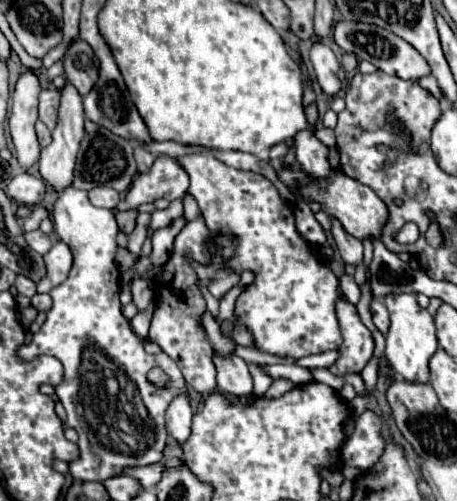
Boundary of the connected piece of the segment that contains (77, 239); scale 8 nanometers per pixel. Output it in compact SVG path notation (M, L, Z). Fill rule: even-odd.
M67 188L61 192L59 200L55 202L55 208L53 208L53 224L55 224L55 232L59 234L61 240L65 240L65 244L71 248L71 254L73 254L73 266L71 266L71 272L69 272L69 278L59 286L59 288L53 288L49 294L53 298L53 308L47 312L47 320L45 324L41 326L41 330L37 334L33 334L33 342L29 346L21 346L19 348L19 356L23 360L33 360L35 356L41 356L41 354L49 354L49 356L55 356L64 368L64 380L61 384L55 387L55 393L62 403L66 411L65 423L68 427L75 429L78 433L77 445L80 450L80 456L76 461L69 463L69 474L77 480L77 482L105 482L109 478L115 478L115 476L121 476L125 468L129 466L149 466L149 464L157 464L161 462L163 458L163 448L168 443L168 432L165 423L165 411L167 410L167 404L171 402L171 396L175 396L175 392L179 392L179 388L187 388L185 380L183 380L183 374L181 370L177 368L177 364L169 358L169 356L151 356L145 352L143 348L143 340L137 338L137 334L133 332L129 320L123 316L121 312L121 302L119 299L120 293L120 271L115 266L115 252L117 252L117 234L119 228L117 228L117 222L115 222L115 216L111 210L105 210L105 208L97 208L93 206L89 200L87 200L87 192L83 190L77 190L77 188ZM151 368L161 368L167 376L169 376L169 384L161 390L159 386L151 384L149 378L147 378L147 372Z

